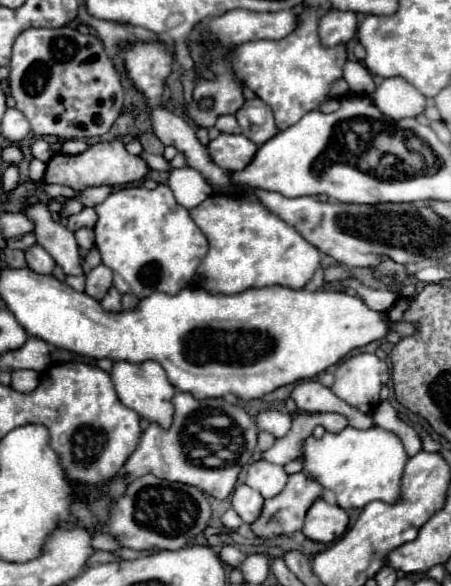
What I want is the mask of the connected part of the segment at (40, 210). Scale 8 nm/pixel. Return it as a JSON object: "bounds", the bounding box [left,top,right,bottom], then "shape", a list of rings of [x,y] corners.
{"bounds":[26,197,82,275],"shape":[[[30,197],[26,205],[26,215],[34,219],[36,241],[52,255],[52,259],[64,269],[66,275],[82,275],[78,243],[74,233],[68,231],[60,221],[54,221],[48,207],[38,199]]]}

